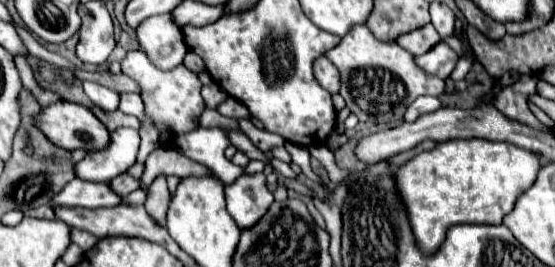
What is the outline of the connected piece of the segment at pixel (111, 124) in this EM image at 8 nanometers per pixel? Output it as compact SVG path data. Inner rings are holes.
M91 104L91 112L107 126L109 132L113 132L113 130L119 128L119 126L139 128L137 118L133 118L133 116L125 116L125 114L119 114L119 112L105 112L105 110L99 110L99 106L93 106L93 104Z

